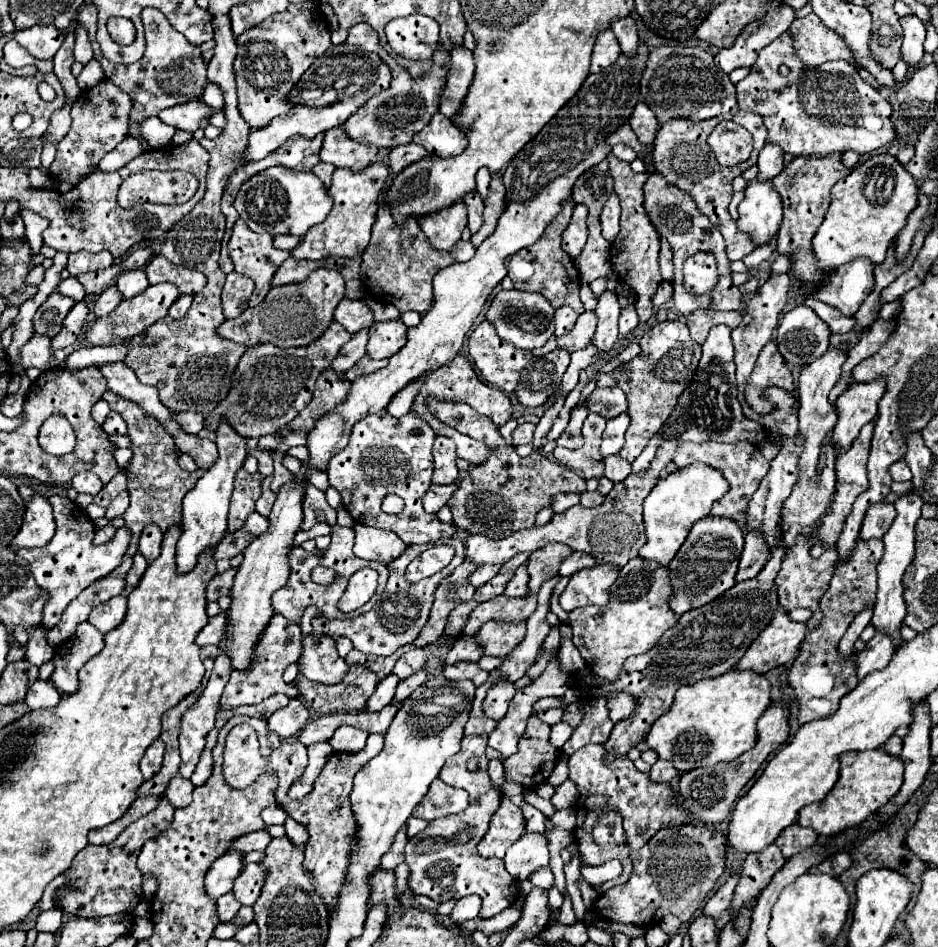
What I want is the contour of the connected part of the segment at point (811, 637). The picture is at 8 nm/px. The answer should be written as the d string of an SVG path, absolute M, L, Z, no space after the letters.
M880 539L876 541L860 541L856 545L856 553L852 553L852 561L848 565L840 565L834 571L828 591L820 599L820 609L824 619L820 625L806 635L800 647L798 659L792 663L788 681L796 691L798 701L798 723L804 725L812 719L822 719L832 715L838 709L840 699L858 685L856 677L856 655L840 657L838 643L844 637L852 619L868 607L874 607L876 601L876 565L884 553L884 545Z

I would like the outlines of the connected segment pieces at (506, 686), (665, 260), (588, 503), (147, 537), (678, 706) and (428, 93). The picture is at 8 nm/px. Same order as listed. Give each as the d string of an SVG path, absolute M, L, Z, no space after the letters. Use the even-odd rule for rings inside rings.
M496 681L486 697L484 697L484 703L482 703L482 709L484 709L484 715L490 717L490 719L502 719L506 715L506 709L508 709L508 703L510 699L514 697L516 689L512 683L506 683L506 681Z
M662 239L662 251L660 251L660 271L662 271L662 277L664 281L672 281L674 273L672 273L672 263L670 263L670 245Z
M584 491L580 495L580 505L584 505L584 507L596 507L602 501L604 501L604 497L598 491Z
M146 525L140 541L138 541L138 551L148 559L154 561L160 555L160 543L162 543L162 531L158 525Z
M734 671L684 685L676 691L676 699L668 713L658 717L646 735L648 749L656 751L660 759L676 765L680 773L696 767L712 767L730 763L756 743L756 719L770 707L770 683L764 675L754 671Z
M360 23L360 25L352 27L348 31L346 45L354 45L358 49L378 53L380 59L390 67L392 81L390 81L390 87L386 91L372 97L372 101L364 103L352 117L348 117L348 121L342 125L342 129L346 131L346 135L350 139L360 141L364 145L376 145L376 147L390 149L392 145L410 143L412 137L424 125L428 125L428 121L432 119L432 113L438 111L438 101L440 101L440 95L442 95L442 89L444 89L444 83L446 83L446 75L448 75L448 69L450 69L450 53L442 47L436 49L436 53L434 53L436 65L432 67L432 71L428 75L424 75L422 79L412 79L408 75L408 71L404 67L400 67L398 63L394 63L390 59L390 55L380 47L378 33L370 25Z

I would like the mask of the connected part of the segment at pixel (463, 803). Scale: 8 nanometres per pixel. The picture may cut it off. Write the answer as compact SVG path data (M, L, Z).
M436 779L424 799L414 807L412 815L432 821L438 817L446 817L452 813L460 813L468 807L468 793L464 789L454 789Z

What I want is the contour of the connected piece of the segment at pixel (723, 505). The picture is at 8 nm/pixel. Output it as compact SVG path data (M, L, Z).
M686 441L680 445L680 449L676 451L674 455L674 463L678 469L684 469L688 465L692 465L694 461L700 461L700 463L706 463L714 469L718 469L724 479L730 483L730 491L712 505L712 511L710 515L712 517L728 517L732 521L736 521L740 525L742 531L746 531L746 509L748 509L748 501L752 497L752 493L758 489L762 477L768 473L770 469L770 463L764 459L764 455L760 453L758 445L754 443L748 443L748 441L738 441L738 443L712 443L712 441L706 441L706 443L692 443L692 441Z

